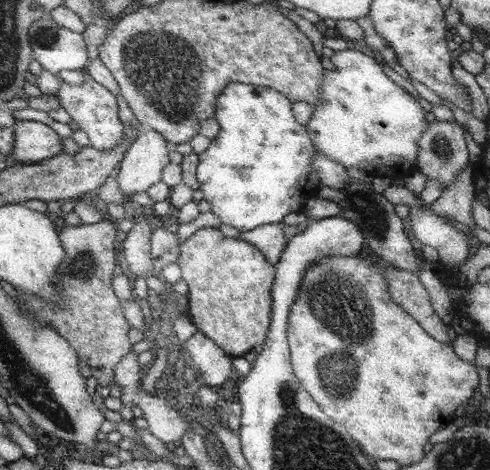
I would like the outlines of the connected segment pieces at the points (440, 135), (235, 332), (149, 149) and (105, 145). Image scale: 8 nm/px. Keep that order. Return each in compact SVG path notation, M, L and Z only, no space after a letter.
M435 120L429 123L429 128L421 136L421 153L418 154L418 172L424 174L427 180L440 182L443 190L448 188L458 176L462 168L466 168L470 158L466 147L466 138L462 126L456 120Z
M205 227L180 244L181 277L189 288L189 317L228 356L240 357L256 344L264 344L273 322L273 286L277 280L272 263L253 243L228 238L218 228Z
M137 129L136 137L125 152L120 166L120 188L131 200L132 194L146 192L161 181L162 171L170 162L171 145L156 130Z
M85 72L85 76L87 78L81 86L65 82L57 95L60 96L65 110L71 115L73 121L89 135L92 151L116 149L124 141L124 126L120 118L120 106L118 106L116 93L106 89L106 86L95 80L89 72Z

